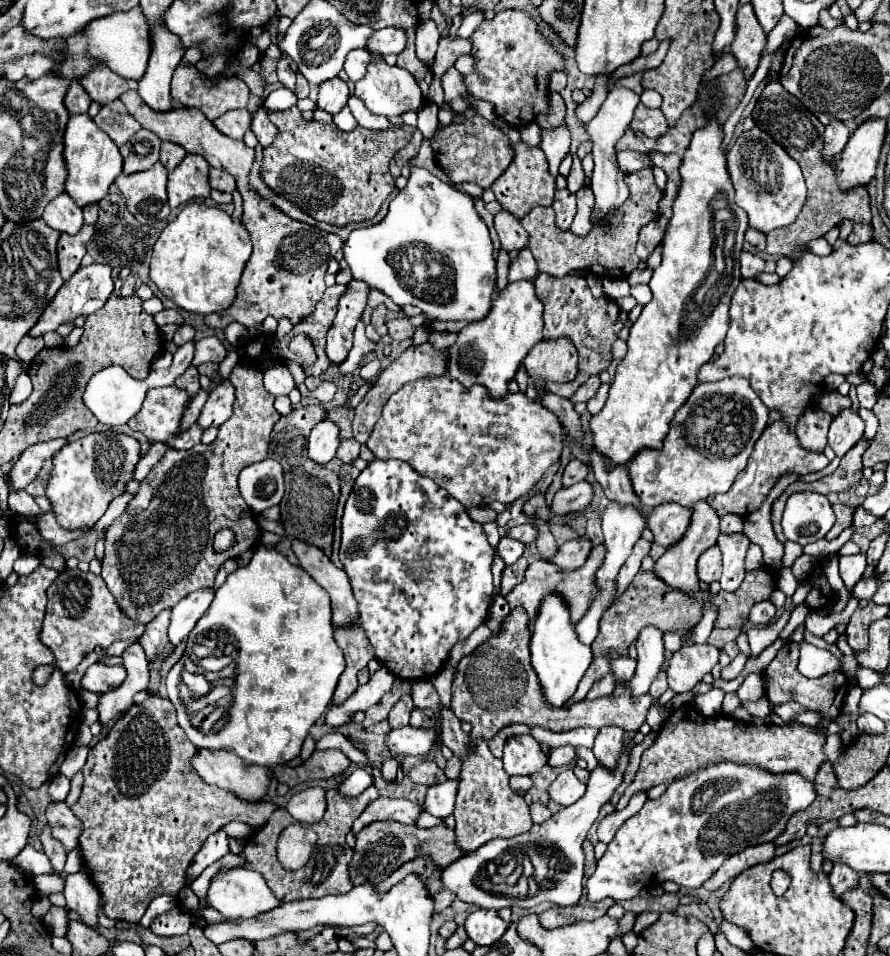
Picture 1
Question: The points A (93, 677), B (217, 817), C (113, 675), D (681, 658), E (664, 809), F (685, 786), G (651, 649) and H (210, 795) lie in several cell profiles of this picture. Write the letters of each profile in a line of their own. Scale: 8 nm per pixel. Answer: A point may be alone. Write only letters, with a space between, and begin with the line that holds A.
A C
B H
D
E F
G

